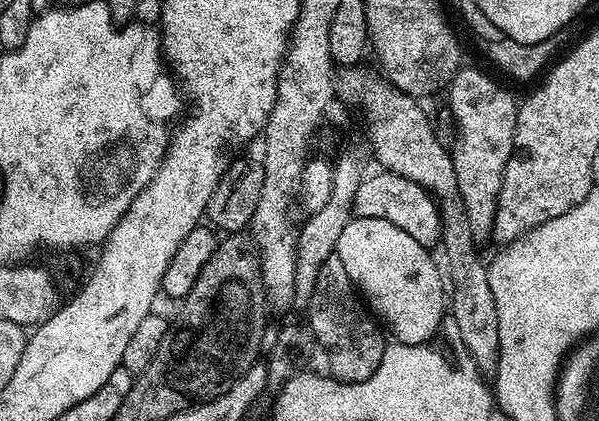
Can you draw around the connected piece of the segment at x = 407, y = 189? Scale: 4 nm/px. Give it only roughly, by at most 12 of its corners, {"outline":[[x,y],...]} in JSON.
{"outline":[[365,175],[353,213],[382,218],[426,249],[440,239],[440,207],[418,182]]}

